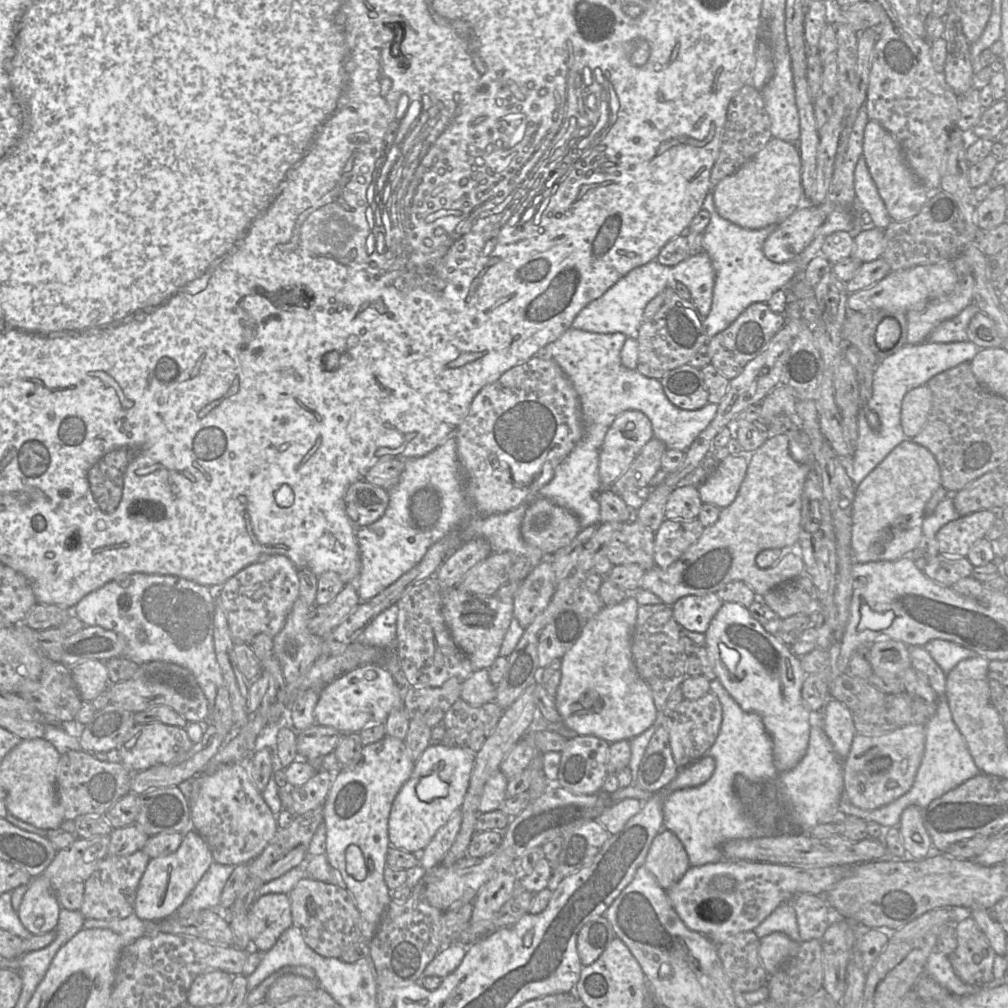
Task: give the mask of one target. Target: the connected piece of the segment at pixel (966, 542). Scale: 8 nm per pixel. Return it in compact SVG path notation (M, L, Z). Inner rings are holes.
M986 509L961 516L956 520L948 522L935 535L939 553L946 556L967 556L970 548L978 540L986 538L997 516L999 516L999 511Z

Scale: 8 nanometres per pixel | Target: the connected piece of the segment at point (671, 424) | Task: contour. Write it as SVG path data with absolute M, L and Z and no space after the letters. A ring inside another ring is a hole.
M570 328L558 339L547 344L537 355L556 362L570 380L578 397L583 431L580 441L557 467L552 479L539 490L537 495L572 511L578 517L581 528L601 523L598 494L604 490L599 475L600 448L606 432L621 413L628 410L643 412L651 421L653 438L662 441L667 449L686 451L698 435L712 422L718 410L718 405L711 403L697 410L678 408L665 395L660 380L645 377L636 369L630 370L624 367L621 363L620 354L626 339L627 336L620 332L594 333Z

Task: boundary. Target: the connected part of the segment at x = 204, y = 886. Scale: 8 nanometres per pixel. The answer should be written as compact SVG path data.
M213 861L183 904L171 916L187 917L203 909L219 910L222 890L234 868L234 865Z

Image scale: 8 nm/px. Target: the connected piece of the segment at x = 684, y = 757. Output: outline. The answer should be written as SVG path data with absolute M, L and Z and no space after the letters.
M712 692L696 700L684 699L669 716L665 716L665 728L669 734L674 761L679 769L706 755L718 737L722 718L722 705Z

